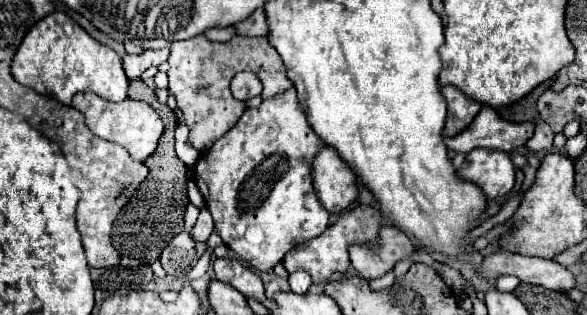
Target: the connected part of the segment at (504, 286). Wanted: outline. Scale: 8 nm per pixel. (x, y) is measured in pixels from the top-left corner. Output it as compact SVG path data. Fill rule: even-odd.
M497 276L495 278L495 288L499 292L513 292L519 286L519 278L517 276Z

